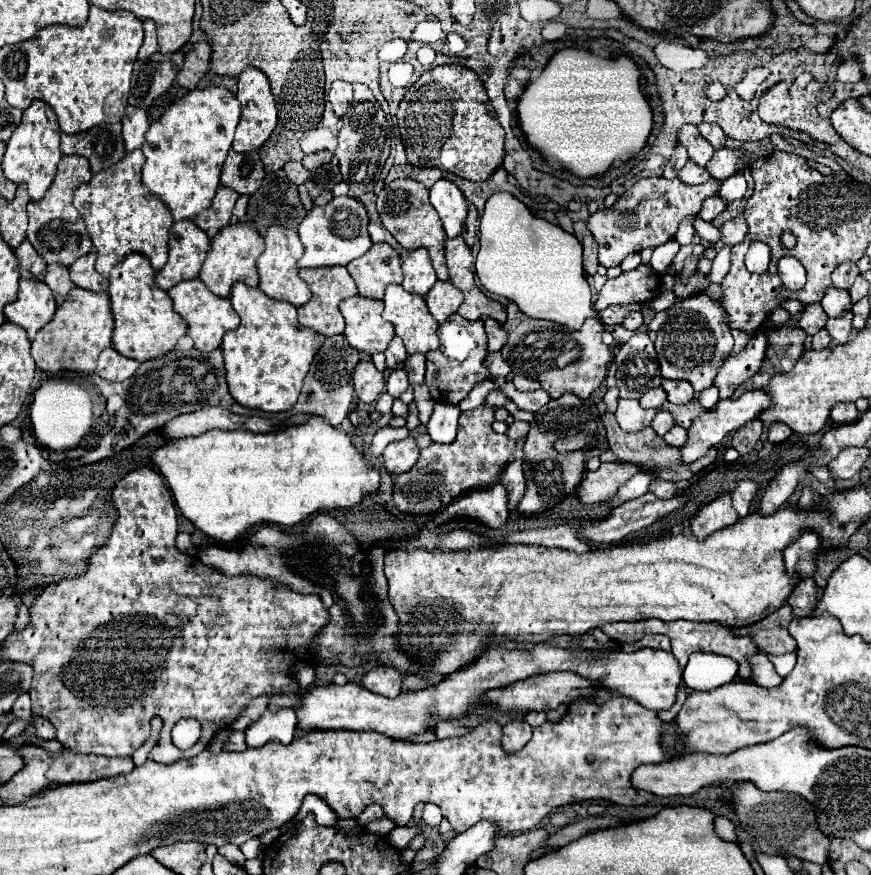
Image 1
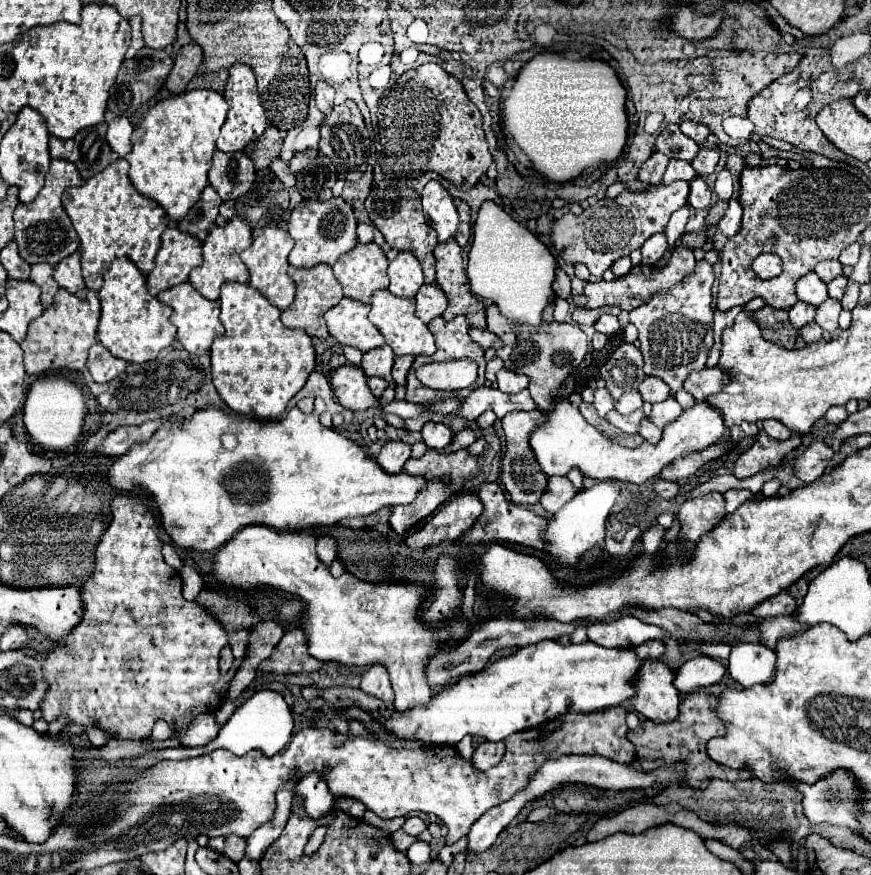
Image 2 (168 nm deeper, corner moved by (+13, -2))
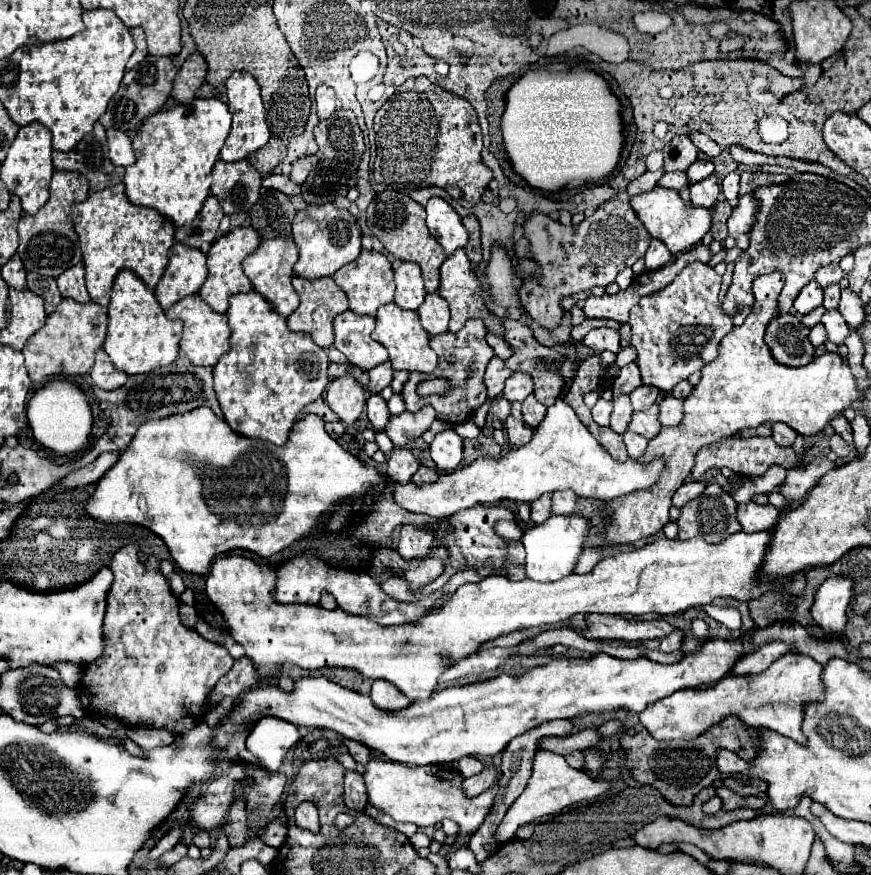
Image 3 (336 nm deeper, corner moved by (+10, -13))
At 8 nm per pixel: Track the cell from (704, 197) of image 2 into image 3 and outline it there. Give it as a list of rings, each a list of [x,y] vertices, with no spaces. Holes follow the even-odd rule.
[[[712,174],[710,178],[706,178],[698,184],[690,184],[690,200],[696,206],[712,208],[718,200],[718,194],[720,194],[720,186],[716,180],[716,174]]]

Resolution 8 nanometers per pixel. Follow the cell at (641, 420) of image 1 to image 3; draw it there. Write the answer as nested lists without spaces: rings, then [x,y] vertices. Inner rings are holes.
[[[658,404],[650,406],[648,410],[642,412],[634,412],[632,420],[630,420],[630,430],[646,436],[648,440],[654,438],[654,434],[658,434],[660,430],[660,422],[658,422]]]

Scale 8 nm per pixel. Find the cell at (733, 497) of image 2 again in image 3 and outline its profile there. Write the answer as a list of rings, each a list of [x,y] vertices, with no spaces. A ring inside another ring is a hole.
[[[746,502],[738,506],[738,522],[742,524],[742,530],[748,534],[776,526],[778,514],[778,508],[774,508],[772,504],[760,506],[756,502]]]

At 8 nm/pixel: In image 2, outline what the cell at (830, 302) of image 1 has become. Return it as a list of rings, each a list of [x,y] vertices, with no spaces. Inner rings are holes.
[[[807,273],[797,281],[797,297],[805,303],[819,307],[829,295],[825,283],[815,273]]]

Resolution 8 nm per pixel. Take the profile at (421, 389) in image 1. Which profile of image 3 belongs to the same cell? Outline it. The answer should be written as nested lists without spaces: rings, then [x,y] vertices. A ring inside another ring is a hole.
[[[384,362],[376,368],[372,368],[368,374],[370,374],[370,390],[372,392],[382,392],[386,386],[390,386],[394,370],[392,370],[390,362]]]

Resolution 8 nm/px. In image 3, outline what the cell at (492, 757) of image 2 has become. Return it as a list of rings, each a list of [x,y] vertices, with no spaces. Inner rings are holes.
[[[490,766],[490,768],[484,768],[480,774],[472,776],[472,778],[466,778],[462,782],[462,790],[468,798],[474,798],[478,794],[482,794],[484,790],[488,790],[496,780],[496,770]]]

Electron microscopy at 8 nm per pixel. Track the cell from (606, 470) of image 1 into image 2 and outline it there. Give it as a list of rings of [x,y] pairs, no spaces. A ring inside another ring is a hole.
[[[549,477],[549,485],[545,495],[541,497],[541,505],[545,507],[545,511],[555,513],[559,507],[567,505],[579,491],[571,485],[571,481],[567,477]]]

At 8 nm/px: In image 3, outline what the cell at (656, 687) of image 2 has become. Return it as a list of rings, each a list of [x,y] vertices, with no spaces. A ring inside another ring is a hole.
[[[788,652],[760,674],[726,676],[710,688],[678,690],[672,696],[652,702],[644,712],[640,712],[640,722],[656,740],[694,740],[732,714],[750,728],[774,730],[806,746],[806,736],[802,734],[804,708],[806,704],[822,702],[824,698],[822,670],[822,664],[806,658],[806,654]]]

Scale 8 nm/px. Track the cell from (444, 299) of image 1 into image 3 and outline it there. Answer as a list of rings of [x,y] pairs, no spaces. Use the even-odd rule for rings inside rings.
[[[436,292],[426,294],[426,300],[418,308],[418,314],[420,314],[420,322],[424,330],[430,336],[436,336],[448,330],[448,320],[450,320],[448,302],[442,296],[438,296]]]

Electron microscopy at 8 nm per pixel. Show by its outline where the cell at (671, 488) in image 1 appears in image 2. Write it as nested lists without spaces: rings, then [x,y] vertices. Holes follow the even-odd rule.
[[[661,479],[653,483],[653,489],[655,489],[655,493],[657,493],[659,497],[665,497],[665,499],[673,499],[673,497],[677,497],[677,493],[679,493],[677,483],[673,483],[673,481],[661,481]]]

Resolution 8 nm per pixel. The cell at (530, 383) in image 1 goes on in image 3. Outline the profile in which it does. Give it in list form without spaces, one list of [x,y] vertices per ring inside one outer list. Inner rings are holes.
[[[514,372],[508,380],[506,380],[506,388],[504,388],[504,398],[510,402],[522,402],[528,394],[532,394],[532,378],[528,374],[522,372]]]

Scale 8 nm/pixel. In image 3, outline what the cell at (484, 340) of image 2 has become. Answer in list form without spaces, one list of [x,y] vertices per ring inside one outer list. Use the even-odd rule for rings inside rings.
[[[488,334],[488,336],[486,336],[486,340],[488,340],[488,344],[492,346],[492,350],[494,350],[494,354],[496,354],[496,356],[500,356],[502,360],[508,360],[508,358],[510,358],[512,348],[510,348],[510,344],[508,344],[502,336]]]

